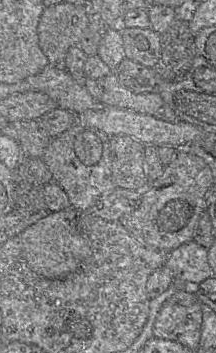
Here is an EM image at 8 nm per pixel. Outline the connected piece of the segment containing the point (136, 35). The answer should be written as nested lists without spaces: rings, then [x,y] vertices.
[[[122,27],[121,35],[126,59],[155,67],[161,57],[161,34],[152,28]]]

